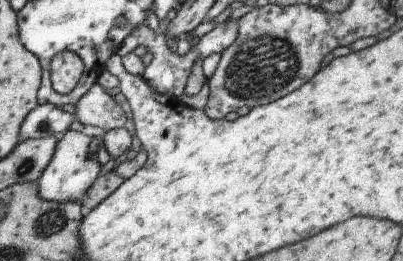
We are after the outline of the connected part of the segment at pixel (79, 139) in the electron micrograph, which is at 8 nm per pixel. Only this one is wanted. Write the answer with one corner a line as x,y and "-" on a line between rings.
68,130
65,135
57,141
54,155
50,163
37,180
39,194
43,200
53,202
80,202
86,190
96,181
99,176
100,163
97,152
99,141
95,137
88,136
83,132

